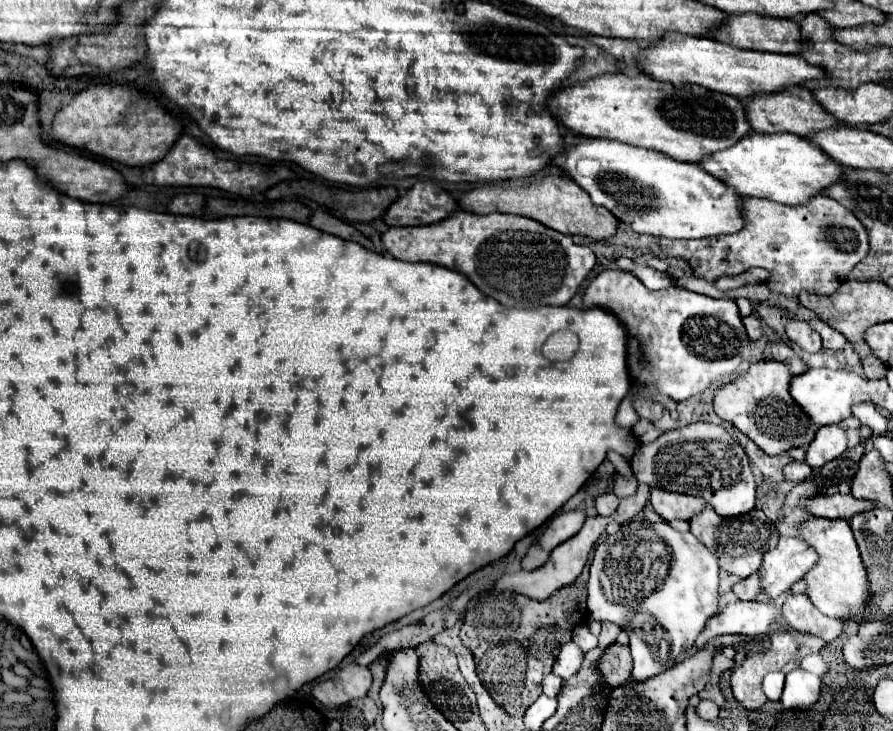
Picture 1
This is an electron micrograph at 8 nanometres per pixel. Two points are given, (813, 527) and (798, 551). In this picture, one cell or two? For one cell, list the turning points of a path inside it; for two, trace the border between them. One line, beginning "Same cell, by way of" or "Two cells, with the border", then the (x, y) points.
Two cells, with the border (799, 536), (809, 547), (812, 547), (817, 552), (816, 565), (812, 566), (812, 569), (804, 574), (801, 581)

